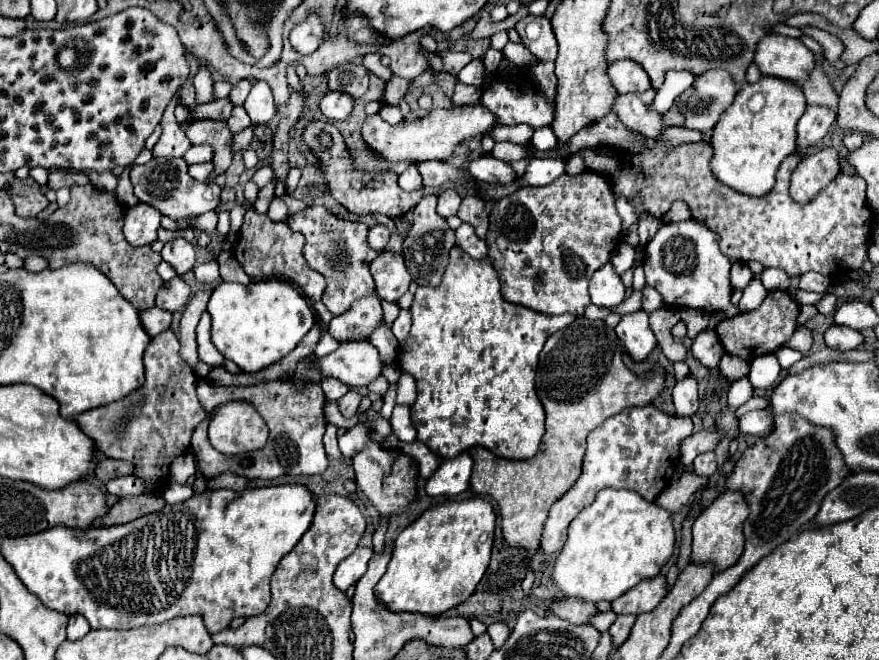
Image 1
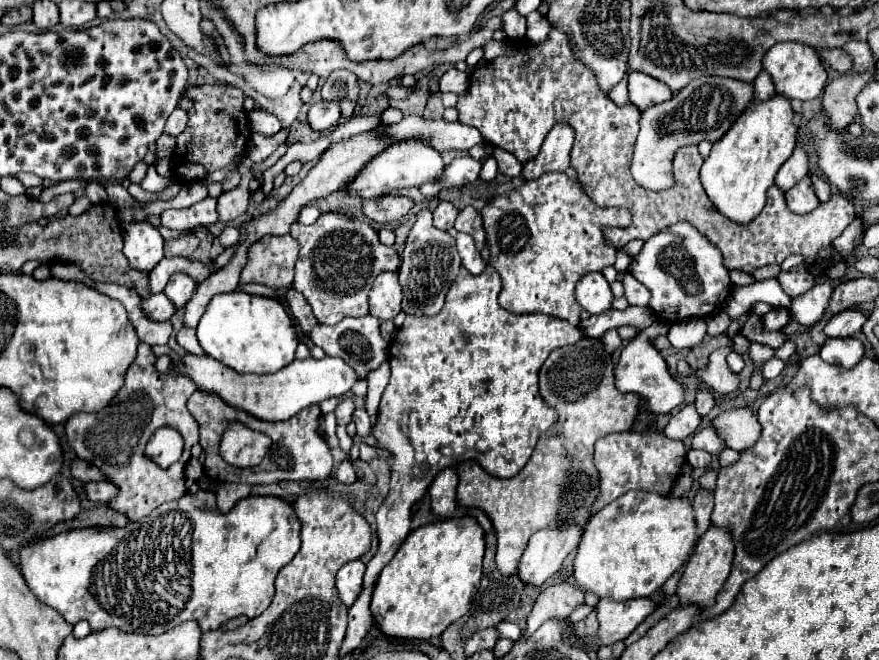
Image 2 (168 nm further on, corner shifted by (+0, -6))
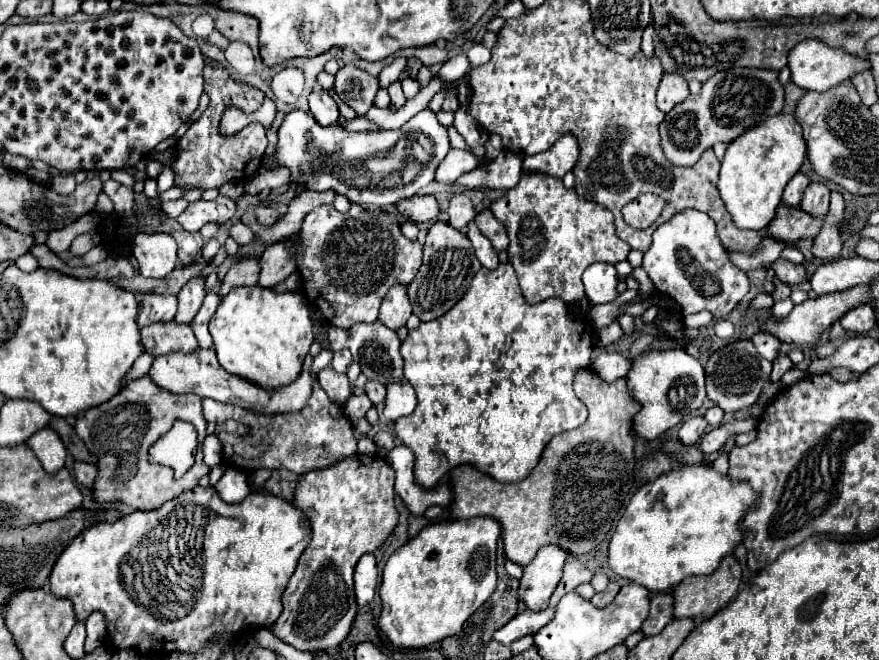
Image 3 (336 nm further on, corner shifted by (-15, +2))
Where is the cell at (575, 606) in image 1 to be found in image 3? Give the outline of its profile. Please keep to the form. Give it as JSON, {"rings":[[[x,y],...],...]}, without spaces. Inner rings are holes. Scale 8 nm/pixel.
{"rings":[[[570,556],[570,558],[566,560],[566,564],[564,564],[564,576],[562,576],[556,592],[552,594],[550,608],[554,608],[554,606],[560,602],[562,596],[566,596],[568,592],[574,592],[580,584],[590,582],[590,580],[592,580],[592,572],[590,572],[588,568],[584,568],[578,558]]]}

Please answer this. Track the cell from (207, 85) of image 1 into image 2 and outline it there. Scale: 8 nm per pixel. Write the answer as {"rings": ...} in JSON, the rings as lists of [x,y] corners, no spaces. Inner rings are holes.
{"rings":[[[176,108],[171,116],[167,119],[167,126],[165,126],[165,132],[171,134],[171,136],[179,136],[185,128],[187,128],[187,112],[180,108]]]}

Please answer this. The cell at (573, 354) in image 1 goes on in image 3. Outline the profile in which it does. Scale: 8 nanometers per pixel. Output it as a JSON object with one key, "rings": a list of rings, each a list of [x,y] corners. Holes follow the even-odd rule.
{"rings":[[[580,370],[574,380],[574,392],[586,404],[588,420],[576,430],[554,436],[546,444],[538,466],[522,482],[500,484],[490,476],[474,470],[472,466],[458,466],[448,476],[454,490],[454,500],[450,504],[450,520],[462,520],[472,516],[496,518],[502,526],[504,556],[520,566],[532,562],[536,552],[546,544],[554,544],[572,556],[588,554],[614,530],[616,522],[624,514],[624,508],[628,506],[636,490],[634,486],[636,458],[634,458],[634,438],[632,438],[630,420],[640,410],[640,404],[636,404],[636,400],[628,396],[626,380],[620,378],[612,384],[606,384],[600,378],[596,378],[592,372]]]}

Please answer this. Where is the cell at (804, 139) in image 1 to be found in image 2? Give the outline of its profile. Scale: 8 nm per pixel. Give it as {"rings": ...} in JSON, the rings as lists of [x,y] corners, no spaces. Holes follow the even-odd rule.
{"rings":[[[797,146],[793,150],[791,158],[777,172],[775,184],[781,186],[781,190],[787,192],[793,184],[797,184],[803,176],[807,176],[807,172],[809,172],[809,154],[807,154],[805,146]]]}

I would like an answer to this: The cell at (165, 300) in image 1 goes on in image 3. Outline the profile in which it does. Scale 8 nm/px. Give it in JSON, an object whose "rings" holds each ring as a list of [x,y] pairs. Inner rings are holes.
{"rings":[[[138,294],[142,304],[142,312],[138,316],[138,326],[144,328],[156,322],[170,322],[176,314],[176,296],[160,296],[160,294]]]}

